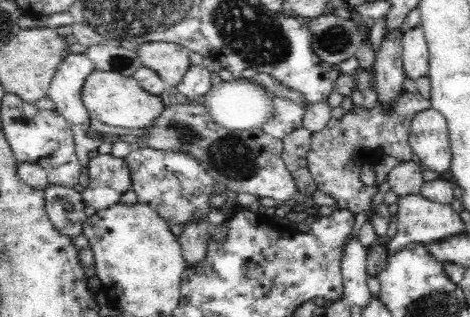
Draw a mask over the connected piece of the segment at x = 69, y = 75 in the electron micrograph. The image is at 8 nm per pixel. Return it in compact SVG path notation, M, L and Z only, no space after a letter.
M85 52L67 54L55 70L48 96L53 100L57 114L69 125L89 124L89 111L81 100L81 89L93 71L93 63Z

